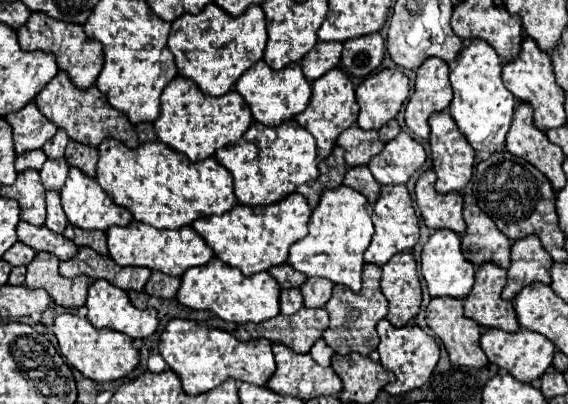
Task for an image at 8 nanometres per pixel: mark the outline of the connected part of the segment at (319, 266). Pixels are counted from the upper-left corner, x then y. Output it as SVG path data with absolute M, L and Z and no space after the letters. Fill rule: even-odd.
M349 186L325 190L319 206L311 214L309 234L291 246L287 262L305 276L321 276L357 292L361 288L361 270L365 264L363 252L367 250L375 230L371 212L373 206L365 200L365 196Z

